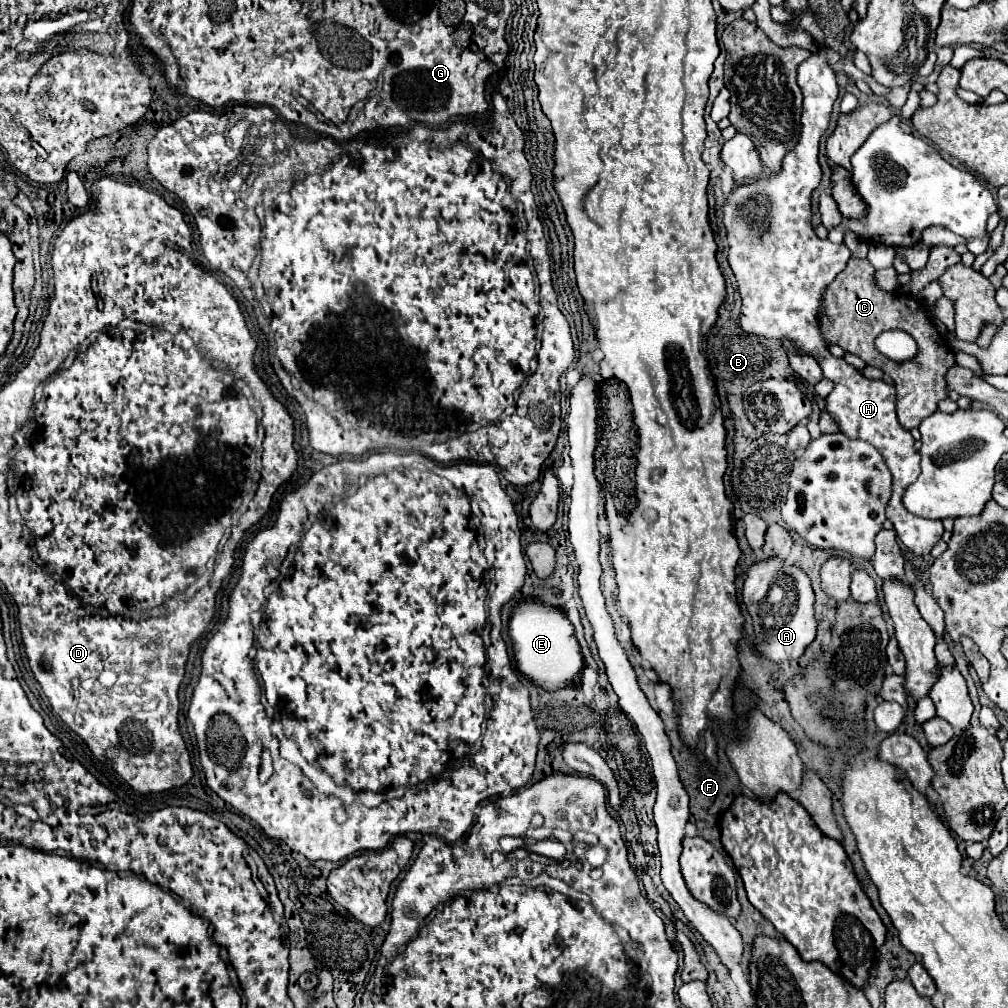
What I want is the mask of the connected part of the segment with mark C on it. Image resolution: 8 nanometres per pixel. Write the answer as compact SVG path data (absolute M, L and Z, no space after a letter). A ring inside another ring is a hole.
M851 257L847 267L827 285L821 299L819 329L827 345L839 345L845 353L861 357L867 365L887 373L897 389L897 419L903 429L911 431L937 411L937 403L947 397L945 373L955 365L953 351L945 337L933 329L933 315L929 305L907 293L891 293L877 289L873 281L875 267L867 259ZM885 331L905 331L917 343L917 355L907 361L893 361L877 351L875 339Z

